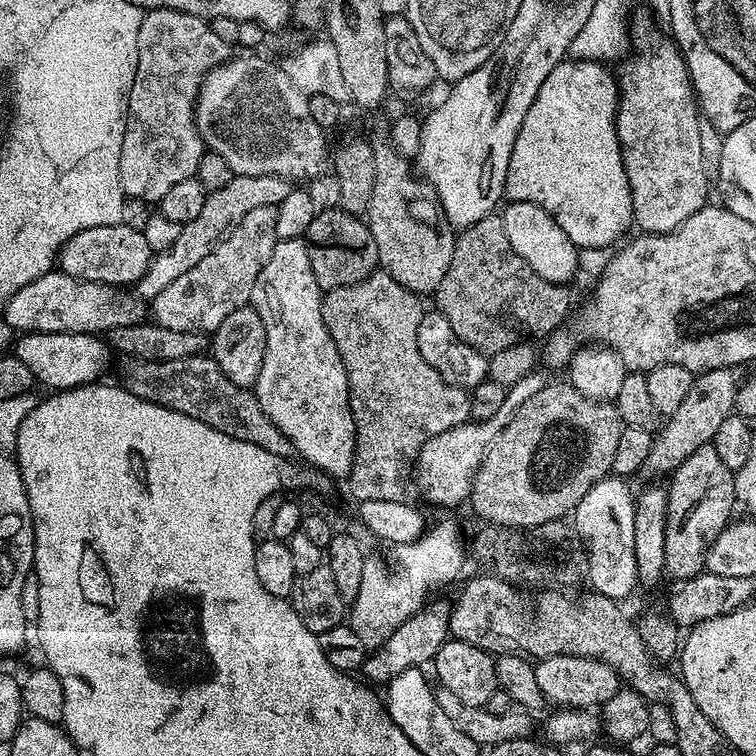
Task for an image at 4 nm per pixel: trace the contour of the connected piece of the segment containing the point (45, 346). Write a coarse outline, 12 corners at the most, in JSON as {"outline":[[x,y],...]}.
{"outline":[[30,332],[13,355],[39,383],[97,383],[112,351],[95,333]]}

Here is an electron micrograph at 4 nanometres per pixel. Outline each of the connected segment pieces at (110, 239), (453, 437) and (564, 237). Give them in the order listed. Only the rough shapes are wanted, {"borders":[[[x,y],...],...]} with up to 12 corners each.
{"borders":[[[128,222],[74,234],[59,271],[134,286],[153,250]],[[540,370],[508,388],[494,418],[422,446],[414,488],[432,504],[467,501],[488,447],[518,406],[550,383]],[[534,202],[505,203],[514,254],[563,285],[578,276],[577,246]]]}

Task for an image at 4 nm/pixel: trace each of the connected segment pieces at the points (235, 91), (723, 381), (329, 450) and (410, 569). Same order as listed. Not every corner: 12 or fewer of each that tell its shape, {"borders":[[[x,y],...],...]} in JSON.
{"borders":[[[230,58],[196,128],[233,176],[308,182],[325,129],[279,63]],[[736,368],[701,372],[655,433],[647,475],[675,472],[736,411]],[[303,239],[276,241],[250,304],[257,402],[293,453],[343,481],[346,366]],[[448,524],[395,545],[396,576],[369,555],[351,627],[384,645],[461,579],[466,544]]]}

